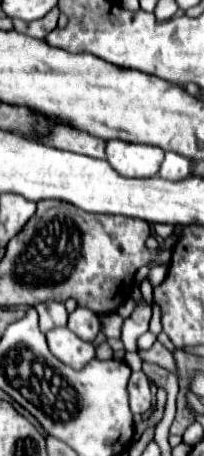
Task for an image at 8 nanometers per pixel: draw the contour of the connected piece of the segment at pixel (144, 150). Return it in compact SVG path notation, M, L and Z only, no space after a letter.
M108 140L106 156L110 166L124 178L152 178L164 160L164 150L150 144Z

